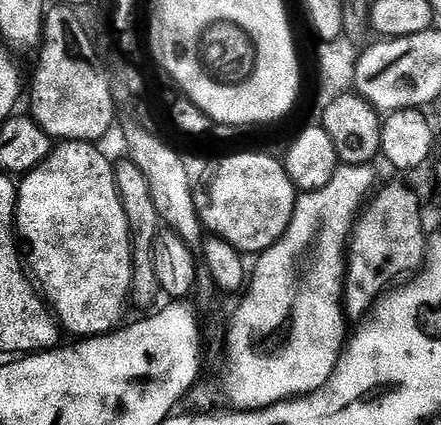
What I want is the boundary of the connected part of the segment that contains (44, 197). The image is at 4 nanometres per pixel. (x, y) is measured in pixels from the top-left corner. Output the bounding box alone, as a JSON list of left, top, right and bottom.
[17,141,135,339]

